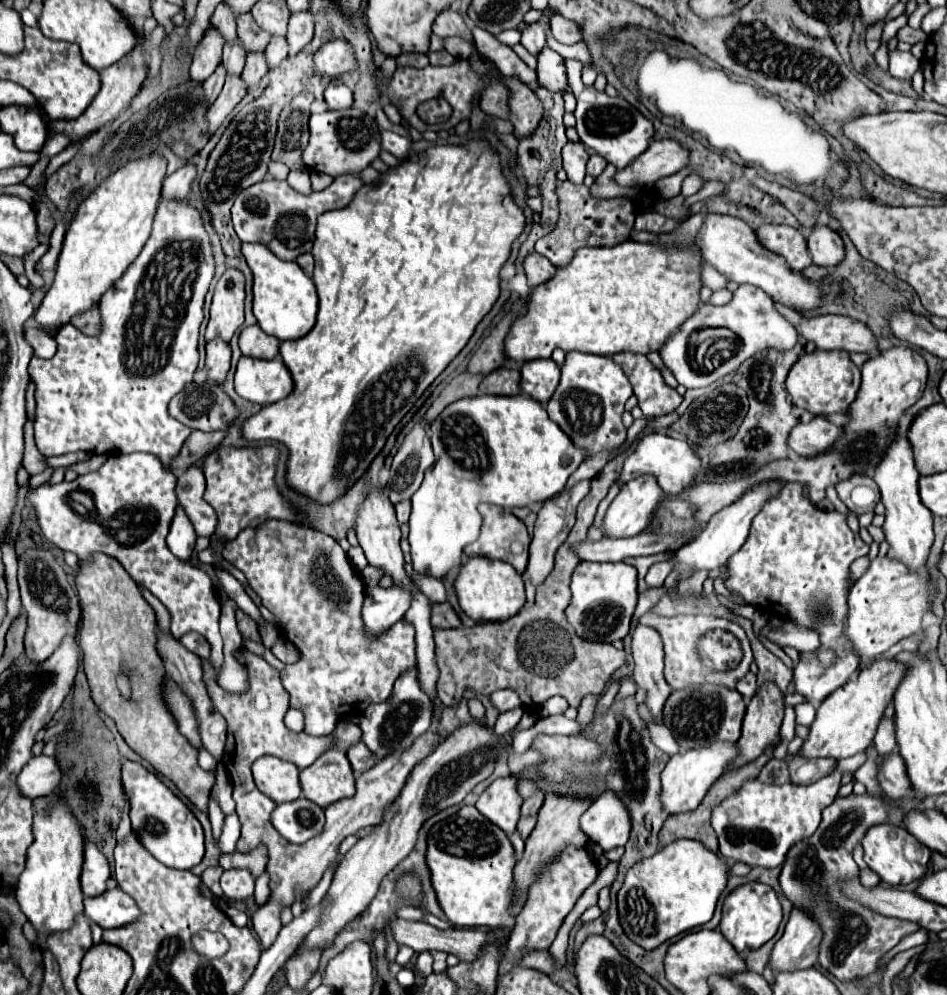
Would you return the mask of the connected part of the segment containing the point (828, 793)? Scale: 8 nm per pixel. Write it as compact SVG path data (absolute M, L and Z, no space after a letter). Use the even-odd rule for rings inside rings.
M860 752L858 756L844 758L838 762L836 772L806 786L798 784L766 786L758 780L746 782L740 788L740 792L728 796L728 800L724 800L720 806L712 810L712 826L718 834L720 854L734 862L744 862L748 866L762 866L762 868L780 866L792 844L816 832L822 808L832 804L832 800L838 794L842 774L856 772L864 762L866 762L864 752Z

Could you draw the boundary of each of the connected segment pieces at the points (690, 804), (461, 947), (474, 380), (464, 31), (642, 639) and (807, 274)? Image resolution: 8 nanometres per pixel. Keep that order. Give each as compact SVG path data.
M716 742L716 744L712 744L708 748L700 748L700 750L688 750L684 754L674 754L662 772L662 790L660 790L662 808L670 816L694 810L700 804L700 800L706 796L710 786L720 778L720 774L724 772L724 766L736 754L738 754L736 744L724 744L724 742Z
M394 918L388 926L396 944L408 946L418 954L424 950L428 952L442 950L468 962L474 960L480 948L492 938L492 932L480 932L480 930L470 930L470 928L438 930L430 924L402 920L402 918Z
M458 374L442 392L440 396L434 400L434 404L428 408L424 420L426 424L430 424L448 404L460 400L460 398L466 398L466 396L476 396L478 394L478 384L480 384L482 376L472 376L472 374Z
M446 8L444 12L440 12L440 16L436 16L436 20L432 24L432 32L442 38L448 38L448 36L464 36L468 40L472 38L462 16L452 8Z
M638 624L632 634L632 654L634 654L634 682L646 690L644 704L652 714L656 724L662 724L662 710L672 694L664 680L664 650L660 634L644 624Z
M812 264L812 266L808 266L808 268L804 268L802 272L800 272L806 280L812 280L812 282L818 282L820 278L824 278L826 274L828 274L828 270L826 268L822 268L822 266L816 266L816 264Z

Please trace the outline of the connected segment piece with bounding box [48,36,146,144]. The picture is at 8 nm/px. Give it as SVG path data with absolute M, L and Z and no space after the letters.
M144 36L138 40L138 46L128 54L124 56L124 60L100 70L100 82L102 82L102 88L100 92L96 94L96 98L92 100L90 108L86 108L86 112L74 120L50 120L48 124L48 132L50 134L66 134L70 138L70 142L80 142L84 138L88 138L90 134L102 130L106 124L114 122L124 110L128 110L128 106L132 104L132 100L136 98L144 78L146 78L146 64L144 64L144 58L142 58L142 42L144 42Z

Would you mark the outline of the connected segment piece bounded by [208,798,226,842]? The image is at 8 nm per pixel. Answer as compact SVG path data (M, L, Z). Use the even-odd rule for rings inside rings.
M210 798L210 810L208 810L208 816L210 816L210 822L212 822L212 834L214 834L214 840L218 842L220 838L220 832L222 832L222 826L224 826L224 812L220 810L218 802L214 798Z

